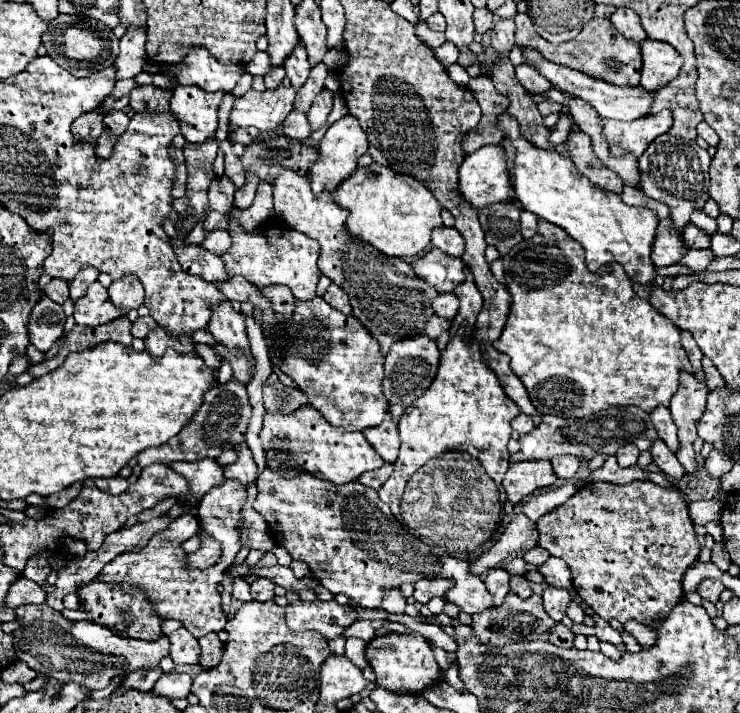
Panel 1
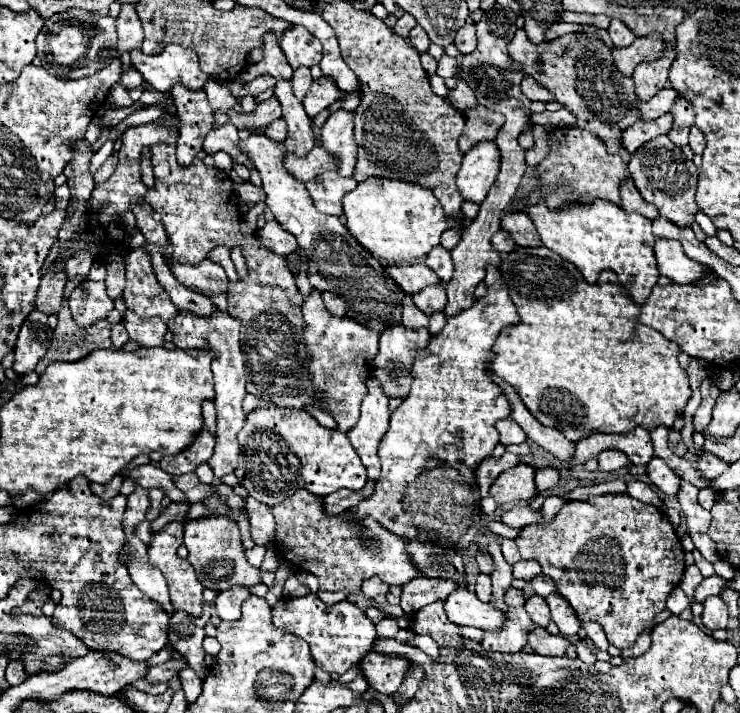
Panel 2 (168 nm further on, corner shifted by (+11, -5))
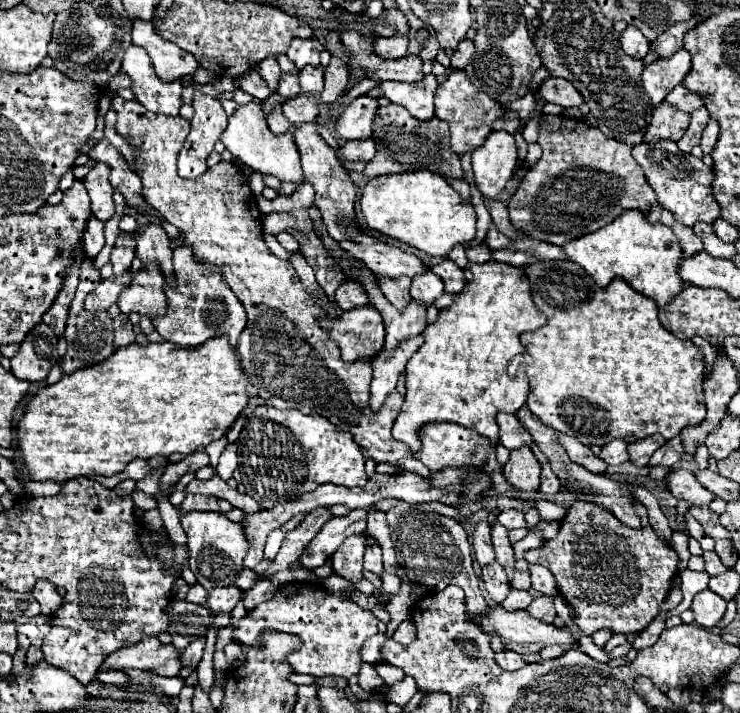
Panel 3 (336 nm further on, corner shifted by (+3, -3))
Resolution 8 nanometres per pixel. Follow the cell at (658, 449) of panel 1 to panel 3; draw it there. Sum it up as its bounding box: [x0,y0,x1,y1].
[666,470,716,506]

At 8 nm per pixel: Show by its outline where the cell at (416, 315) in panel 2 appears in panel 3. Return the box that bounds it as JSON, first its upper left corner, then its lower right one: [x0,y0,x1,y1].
[378,276,412,308]

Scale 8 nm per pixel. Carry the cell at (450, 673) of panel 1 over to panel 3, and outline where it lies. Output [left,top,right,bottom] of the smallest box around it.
[392,618,416,644]

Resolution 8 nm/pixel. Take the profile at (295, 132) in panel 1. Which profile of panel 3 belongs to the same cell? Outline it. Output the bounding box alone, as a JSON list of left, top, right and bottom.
[266,104,290,134]

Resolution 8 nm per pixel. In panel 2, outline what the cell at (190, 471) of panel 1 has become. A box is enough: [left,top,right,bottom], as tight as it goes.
[128,464,188,502]

